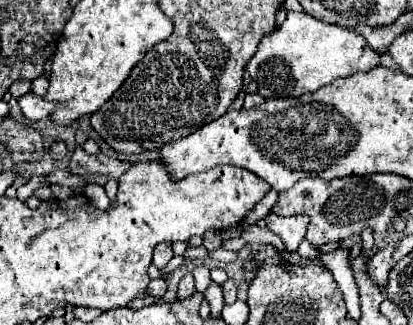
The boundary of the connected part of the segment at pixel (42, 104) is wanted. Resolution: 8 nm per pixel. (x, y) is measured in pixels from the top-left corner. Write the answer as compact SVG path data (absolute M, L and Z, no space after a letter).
M29 92L19 98L19 108L25 118L29 118L31 122L37 122L37 120L49 118L49 112L53 110L53 102L47 102L45 98L39 98Z

